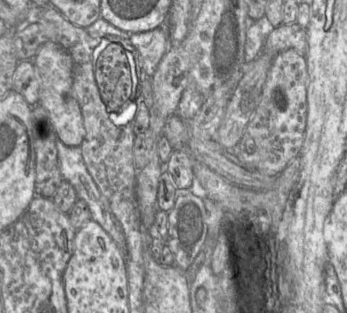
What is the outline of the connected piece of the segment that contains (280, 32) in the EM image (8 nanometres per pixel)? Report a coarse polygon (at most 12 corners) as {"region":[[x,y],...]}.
{"region":[[297,22],[276,27],[262,52],[274,58],[286,49],[304,57],[307,29]]}

